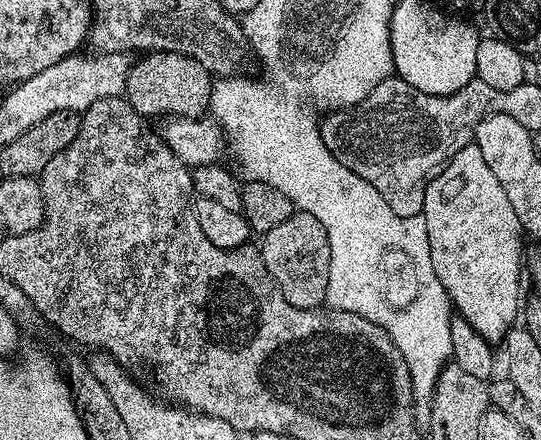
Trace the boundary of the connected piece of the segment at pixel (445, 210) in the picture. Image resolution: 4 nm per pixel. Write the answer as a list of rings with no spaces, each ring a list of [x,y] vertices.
[[[474,144],[461,148],[461,152],[453,155],[450,162],[446,163],[428,181],[427,191],[425,192],[425,204],[423,205],[421,216],[425,220],[425,232],[429,232],[429,256],[433,256],[433,268],[437,272],[437,280],[441,280],[441,284],[448,296],[450,296],[454,309],[460,317],[464,318],[490,344],[504,341],[508,331],[518,321],[523,302],[519,281],[522,278],[524,281],[525,278],[525,245],[523,246],[525,231],[523,225],[517,220],[517,212],[513,212],[513,204],[509,204],[509,196],[505,196],[505,188],[501,188],[500,182],[497,181],[497,176],[493,176],[493,171],[489,169],[489,164],[485,164],[485,156],[481,156],[481,148],[477,148]]]

